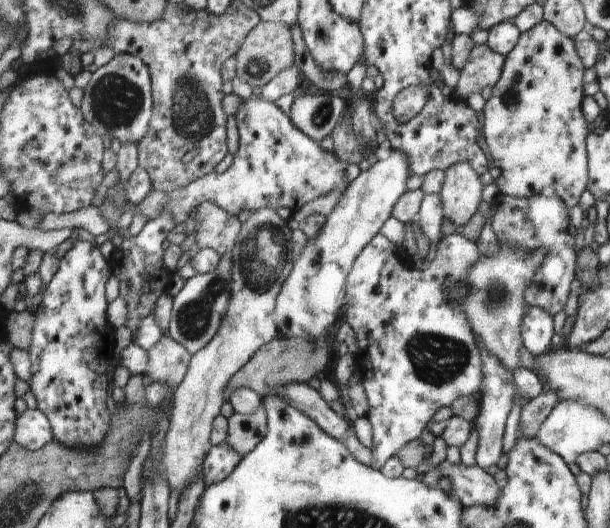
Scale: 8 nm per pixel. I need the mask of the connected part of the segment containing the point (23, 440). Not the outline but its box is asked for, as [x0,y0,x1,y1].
[16,408,56,451]

